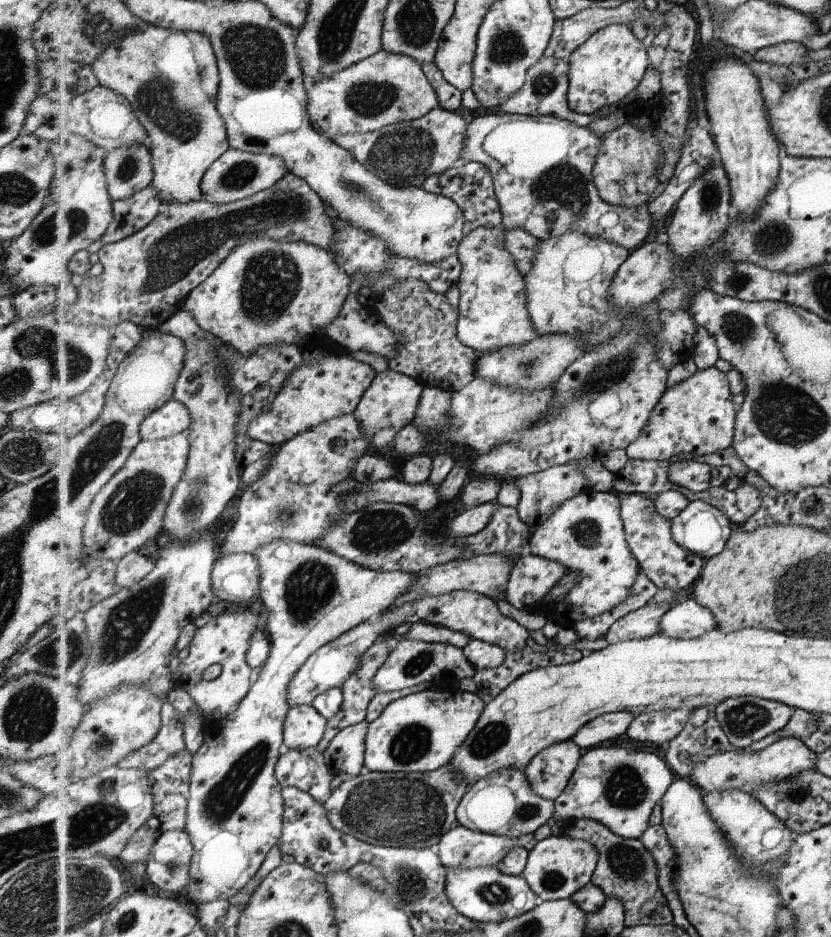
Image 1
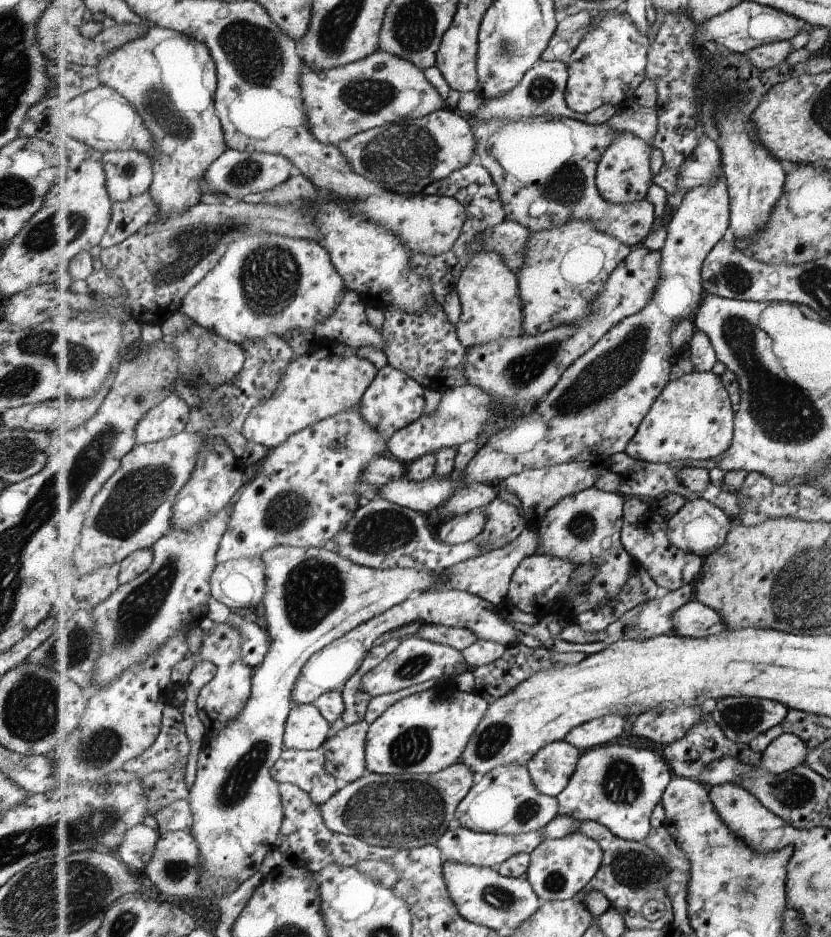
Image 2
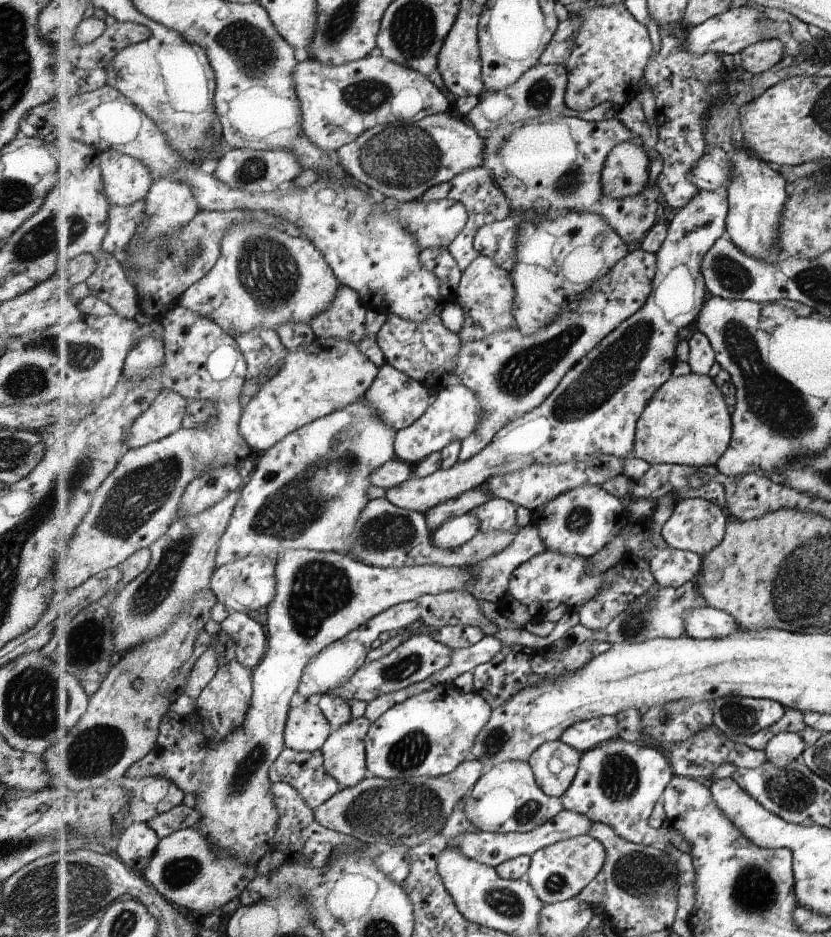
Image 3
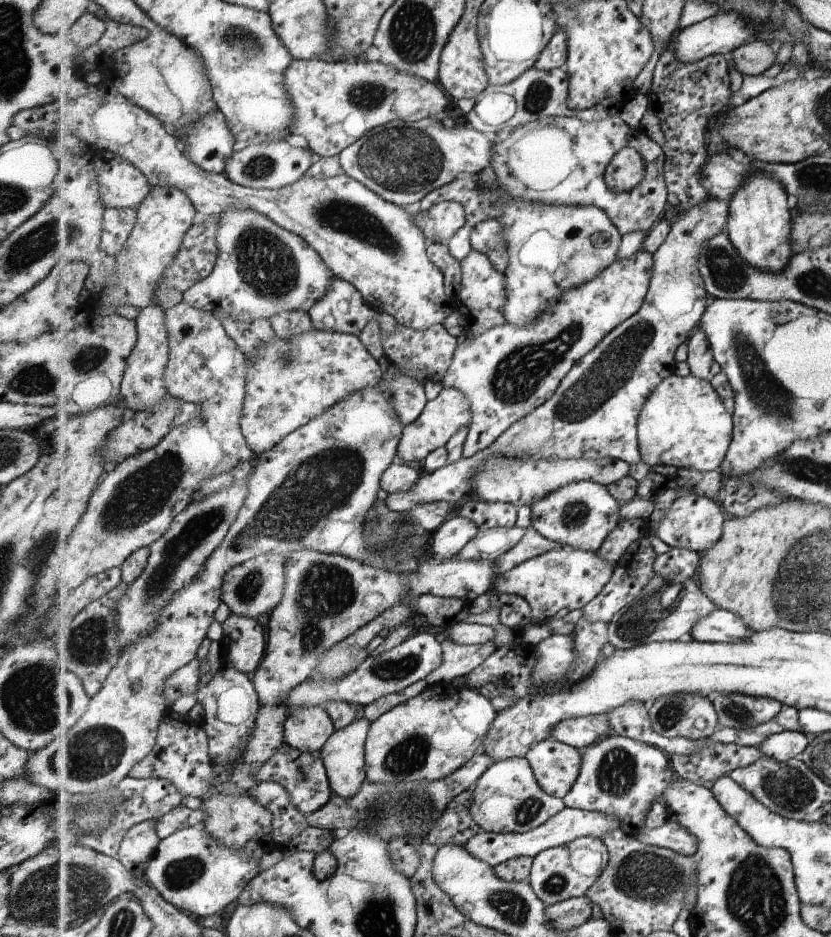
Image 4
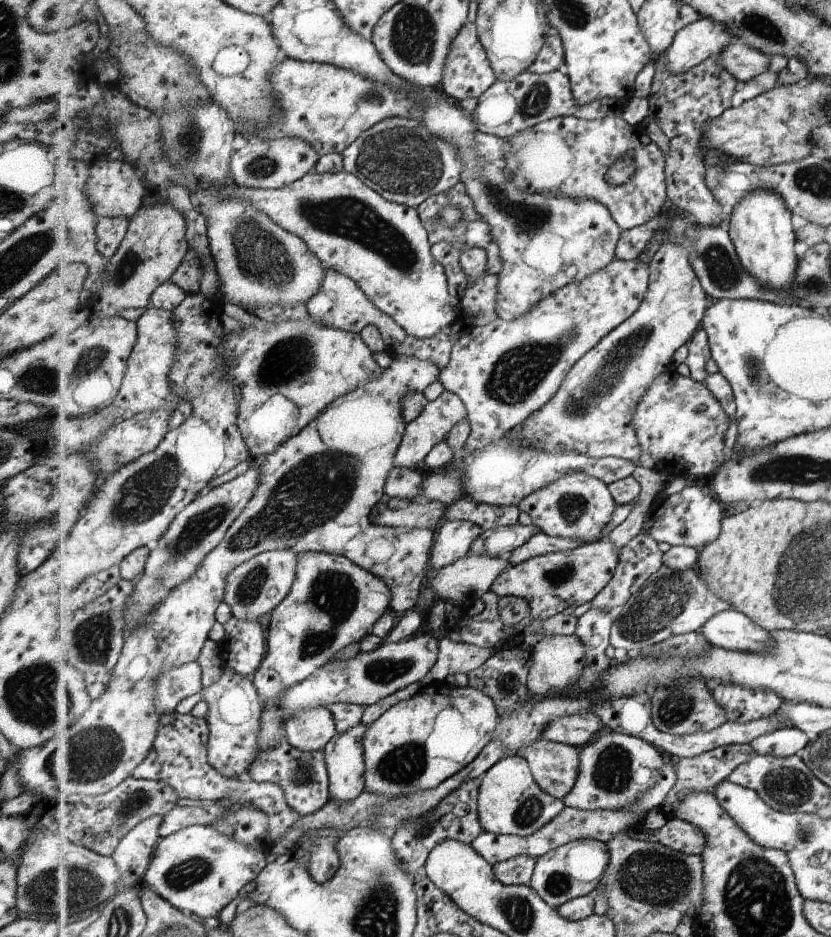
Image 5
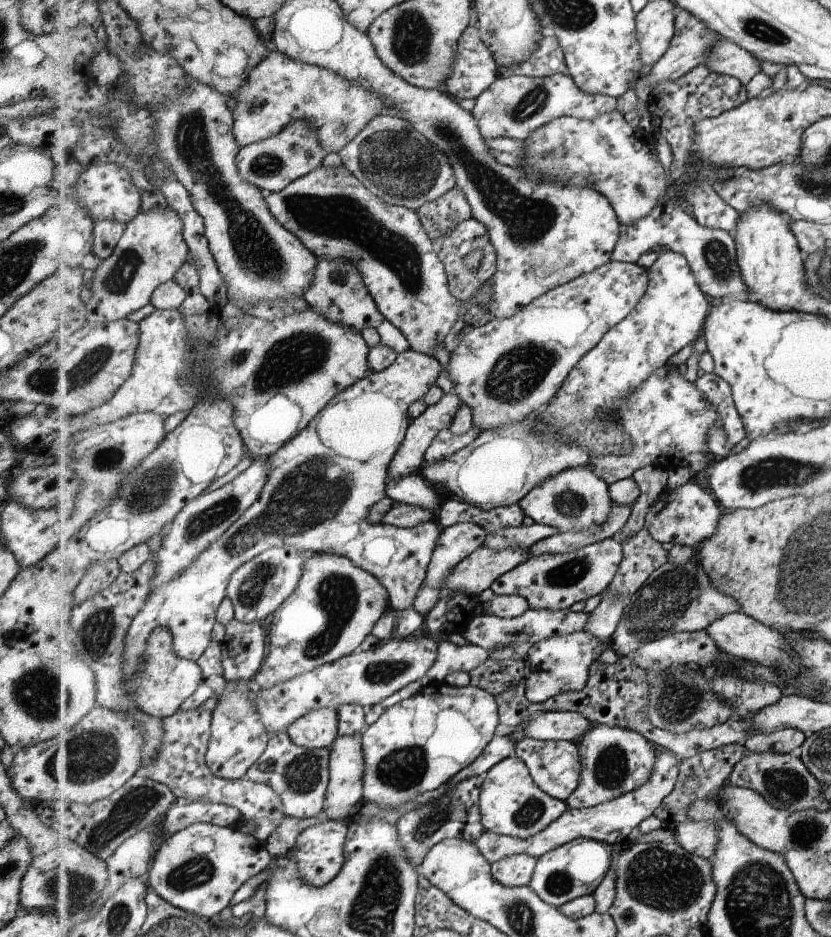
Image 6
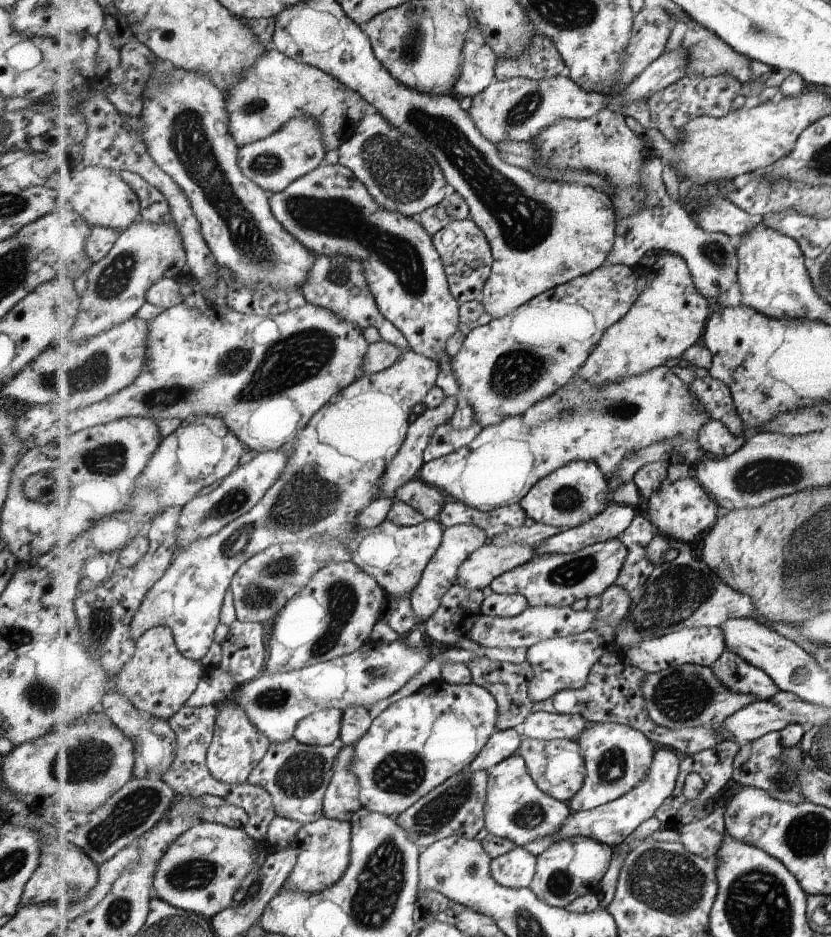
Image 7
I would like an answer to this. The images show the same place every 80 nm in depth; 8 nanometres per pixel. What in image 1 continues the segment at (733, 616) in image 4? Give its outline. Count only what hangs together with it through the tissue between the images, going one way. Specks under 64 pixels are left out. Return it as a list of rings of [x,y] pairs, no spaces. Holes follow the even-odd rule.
[[[690,596],[664,614],[660,633],[672,639],[694,639],[717,628],[715,615]]]

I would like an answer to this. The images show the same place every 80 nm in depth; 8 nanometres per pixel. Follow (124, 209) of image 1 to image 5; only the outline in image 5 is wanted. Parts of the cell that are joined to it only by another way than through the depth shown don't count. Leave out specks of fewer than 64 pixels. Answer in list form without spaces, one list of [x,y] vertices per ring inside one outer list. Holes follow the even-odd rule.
[[[125,217],[100,218],[96,229],[99,262],[108,261],[117,253],[129,226],[130,220]]]

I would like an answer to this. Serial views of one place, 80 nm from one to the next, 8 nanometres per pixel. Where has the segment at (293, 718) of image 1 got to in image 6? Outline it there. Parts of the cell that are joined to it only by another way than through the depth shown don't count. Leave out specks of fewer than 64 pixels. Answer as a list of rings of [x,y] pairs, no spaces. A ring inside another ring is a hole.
[[[327,707],[308,712],[298,721],[295,721],[287,731],[293,742],[296,742],[300,747],[329,749],[340,735],[338,724],[337,710]]]

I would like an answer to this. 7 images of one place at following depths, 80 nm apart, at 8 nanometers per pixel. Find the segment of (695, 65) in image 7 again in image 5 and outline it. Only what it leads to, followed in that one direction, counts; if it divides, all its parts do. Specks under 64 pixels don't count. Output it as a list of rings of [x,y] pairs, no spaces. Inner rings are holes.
[[[735,40],[719,56],[719,60],[738,82],[745,83],[768,71],[771,56],[745,42]]]

